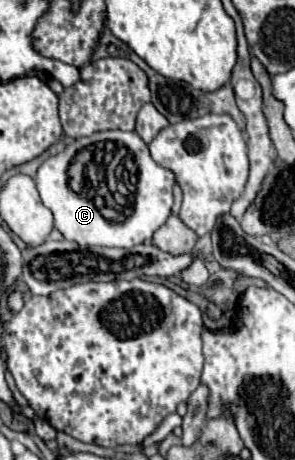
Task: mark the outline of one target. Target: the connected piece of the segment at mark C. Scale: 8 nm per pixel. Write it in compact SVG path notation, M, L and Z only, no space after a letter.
M102 131L80 137L58 155L46 159L36 175L36 187L42 203L54 213L54 227L64 239L86 247L124 247L130 249L146 239L170 217L174 175L152 161L148 145L134 131Z

